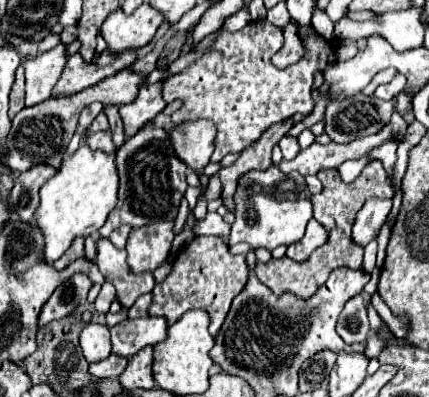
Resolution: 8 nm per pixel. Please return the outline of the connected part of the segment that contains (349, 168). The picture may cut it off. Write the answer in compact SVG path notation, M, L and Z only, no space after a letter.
M369 154L361 156L359 160L347 160L347 162L343 162L343 166L339 166L339 174L341 174L341 178L343 178L345 182L353 182L353 180L357 178L357 174L361 174L361 170L363 170L369 162L373 162L373 160L369 158Z

